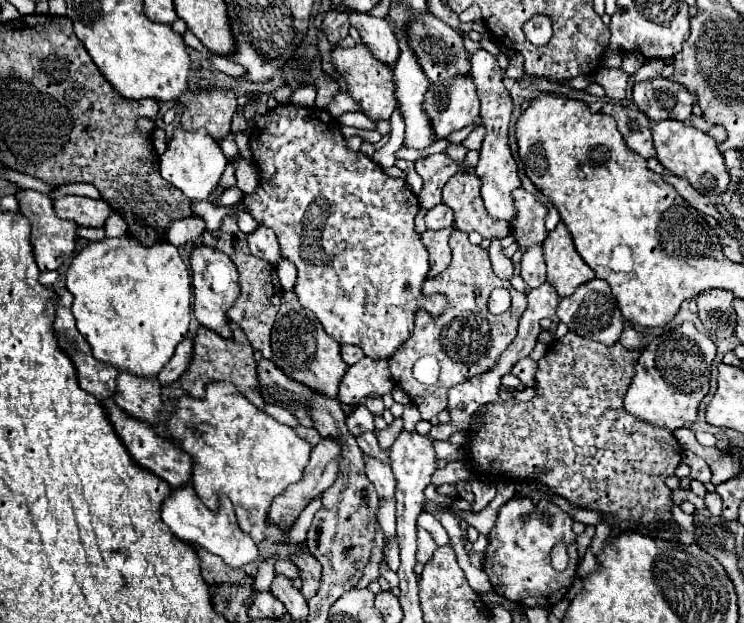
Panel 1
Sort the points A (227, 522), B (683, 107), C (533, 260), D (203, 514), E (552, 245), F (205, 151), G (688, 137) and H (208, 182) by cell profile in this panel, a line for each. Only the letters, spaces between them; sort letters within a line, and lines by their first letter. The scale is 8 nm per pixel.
A D
B
C
E
F H
G

